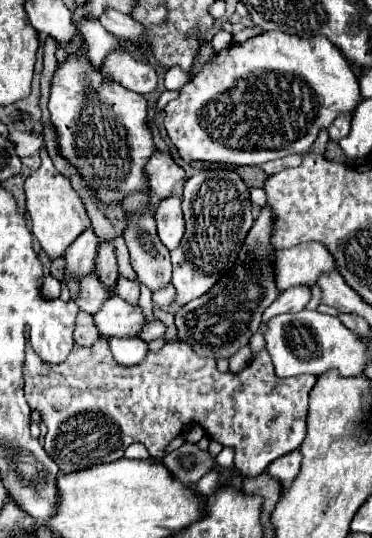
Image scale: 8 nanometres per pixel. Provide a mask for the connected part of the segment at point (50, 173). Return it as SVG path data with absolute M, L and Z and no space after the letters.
M46 150L40 152L40 158L42 158L42 166L24 182L26 210L32 222L32 234L42 244L42 250L54 260L58 256L64 256L66 248L90 226L90 218L84 210L78 192L70 186L70 180L54 168Z

